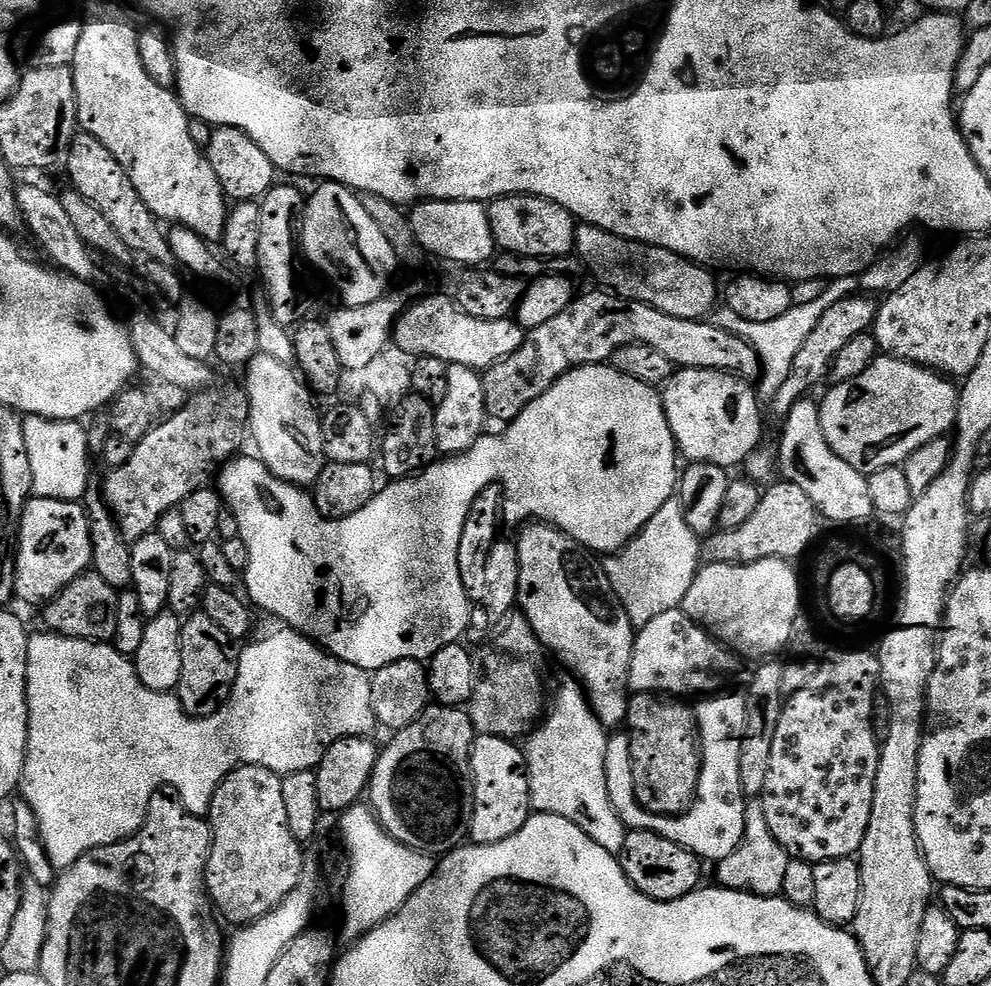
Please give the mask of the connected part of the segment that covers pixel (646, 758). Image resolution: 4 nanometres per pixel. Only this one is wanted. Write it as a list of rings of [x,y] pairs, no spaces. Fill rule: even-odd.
[[[638,692],[629,699],[628,752],[632,755],[632,788],[636,791],[636,800],[648,812],[656,816],[676,816],[693,807],[696,800],[696,787],[700,781],[700,761],[702,745],[698,735],[696,714],[680,698],[654,692]]]

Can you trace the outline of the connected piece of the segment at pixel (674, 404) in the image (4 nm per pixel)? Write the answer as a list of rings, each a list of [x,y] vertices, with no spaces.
[[[682,368],[673,371],[662,388],[662,399],[670,430],[676,439],[676,447],[685,461],[698,464],[717,464],[722,469],[743,465],[744,460],[756,449],[760,442],[760,404],[758,392],[747,379],[733,376],[730,372],[702,370],[701,368]]]

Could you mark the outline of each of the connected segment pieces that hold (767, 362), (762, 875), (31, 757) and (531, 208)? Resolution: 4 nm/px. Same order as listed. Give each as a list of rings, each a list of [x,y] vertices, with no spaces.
[[[857,275],[837,276],[829,281],[826,291],[815,301],[802,305],[789,305],[787,311],[776,318],[770,319],[769,322],[758,323],[756,320],[748,320],[737,315],[735,309],[732,308],[728,308],[720,314],[718,312],[716,318],[720,328],[743,337],[754,346],[761,367],[760,382],[762,384],[759,384],[758,390],[761,395],[770,396],[786,380],[795,355],[801,350],[803,342],[806,342],[806,338],[810,336],[810,331],[818,324],[826,310],[830,310],[830,307],[834,306],[834,303],[840,302],[842,298],[857,295],[860,289],[860,279]]]
[[[759,798],[747,801],[744,813],[744,843],[731,852],[726,859],[719,861],[716,876],[725,888],[735,888],[741,892],[750,892],[753,896],[776,896],[782,893],[782,878],[786,874],[789,855],[772,836],[770,826],[766,822],[764,807]]]
[[[40,630],[40,633],[29,635],[28,653],[26,654],[26,682],[28,683],[28,757],[24,763],[24,778],[22,781],[22,800],[33,808],[37,816],[40,840],[45,852],[56,870],[72,868],[74,862],[89,855],[108,844],[119,844],[121,840],[136,835],[139,828],[144,827],[148,818],[148,808],[152,805],[152,796],[158,789],[171,786],[176,789],[186,810],[201,818],[207,817],[208,807],[216,793],[216,788],[230,775],[235,768],[242,764],[262,764],[270,766],[273,772],[287,774],[289,772],[307,772],[315,769],[326,750],[334,742],[344,736],[368,736],[371,728],[377,727],[374,706],[372,705],[372,677],[358,666],[350,666],[336,656],[325,652],[315,640],[310,640],[300,632],[280,630],[272,632],[265,640],[245,643],[238,652],[240,665],[232,692],[217,712],[209,716],[190,716],[179,699],[172,692],[155,692],[142,682],[136,673],[135,663],[129,657],[117,651],[100,653],[92,652],[96,648],[95,639],[79,636],[66,636],[58,639],[57,633],[51,630]]]
[[[501,196],[491,201],[487,210],[496,247],[505,253],[551,260],[567,257],[576,247],[576,217],[552,200],[541,196]]]

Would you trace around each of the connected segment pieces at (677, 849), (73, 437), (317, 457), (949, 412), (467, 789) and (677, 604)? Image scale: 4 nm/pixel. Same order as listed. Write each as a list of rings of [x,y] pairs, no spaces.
[[[629,831],[624,837],[624,845],[620,847],[618,859],[628,881],[652,900],[680,900],[683,896],[697,891],[702,884],[701,857],[697,856],[691,847],[683,848],[656,832]]]
[[[24,416],[26,454],[30,458],[32,496],[51,500],[83,501],[90,483],[87,430],[74,420],[47,420],[41,416]]]
[[[264,352],[246,365],[242,387],[248,393],[250,440],[256,443],[258,459],[280,480],[297,486],[315,485],[325,466],[321,413],[312,405],[314,399],[307,383],[291,363],[283,364]]]
[[[887,354],[881,355],[872,361],[870,367],[862,370],[858,378],[850,378],[846,382],[829,387],[824,400],[819,401],[822,434],[832,452],[859,472],[871,474],[883,468],[903,465],[908,456],[914,454],[914,450],[953,431],[958,388],[951,383],[955,384],[947,375],[931,368],[911,364],[909,360],[898,360]]]
[[[429,706],[413,724],[399,729],[388,745],[376,757],[376,769],[366,793],[376,819],[397,842],[418,848],[429,854],[447,854],[469,839],[468,831],[474,814],[472,797],[472,767],[468,755],[472,749],[474,731],[468,716],[456,706]]]
[[[673,498],[665,502],[662,510],[646,522],[646,526],[632,537],[629,544],[603,561],[612,588],[633,624],[643,626],[658,618],[658,614],[675,612],[683,605],[686,590],[690,590],[702,564],[701,543],[701,537],[686,526],[679,499]]]

